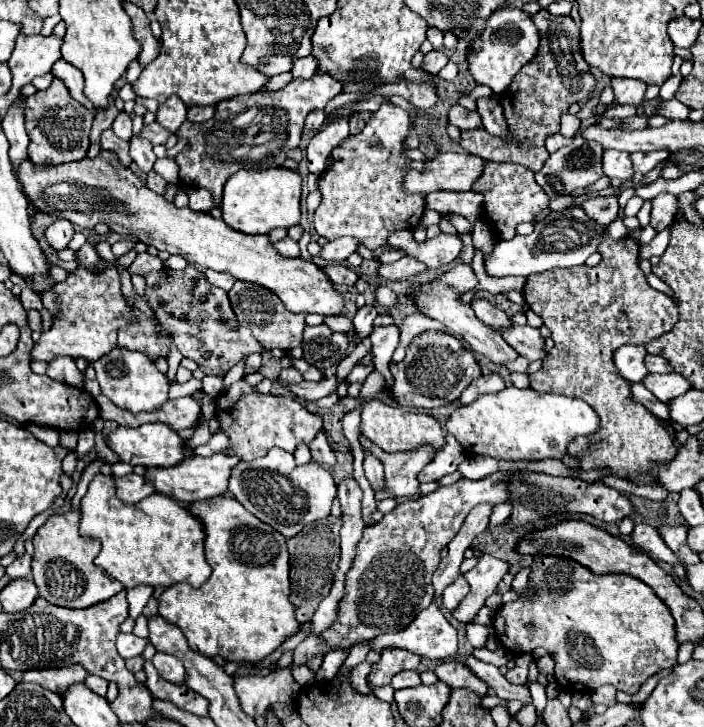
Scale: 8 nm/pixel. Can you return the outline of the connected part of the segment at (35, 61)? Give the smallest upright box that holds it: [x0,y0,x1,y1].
[9,36,61,96]

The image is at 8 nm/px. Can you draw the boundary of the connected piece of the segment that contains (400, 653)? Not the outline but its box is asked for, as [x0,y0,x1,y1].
[367,648,421,688]

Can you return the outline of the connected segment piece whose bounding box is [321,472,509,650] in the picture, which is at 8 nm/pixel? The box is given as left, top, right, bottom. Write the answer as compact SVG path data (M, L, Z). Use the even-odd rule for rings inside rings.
M495 472L481 480L467 480L461 478L451 486L443 486L427 496L405 500L395 506L389 514L383 516L381 522L365 526L363 538L357 544L357 556L355 562L347 574L347 594L341 600L339 618L333 622L331 628L321 632L321 638L329 644L330 648L347 649L351 644L357 644L361 640L369 640L383 632L399 632L401 628L409 626L415 616L431 604L433 598L433 586L431 576L435 574L439 566L439 552L445 548L453 536L459 532L461 524L465 522L465 516L477 506L477 504L501 504L507 500L507 472Z

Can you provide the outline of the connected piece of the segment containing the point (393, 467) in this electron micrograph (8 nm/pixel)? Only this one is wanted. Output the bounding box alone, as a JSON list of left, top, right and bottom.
[359,436,433,500]

